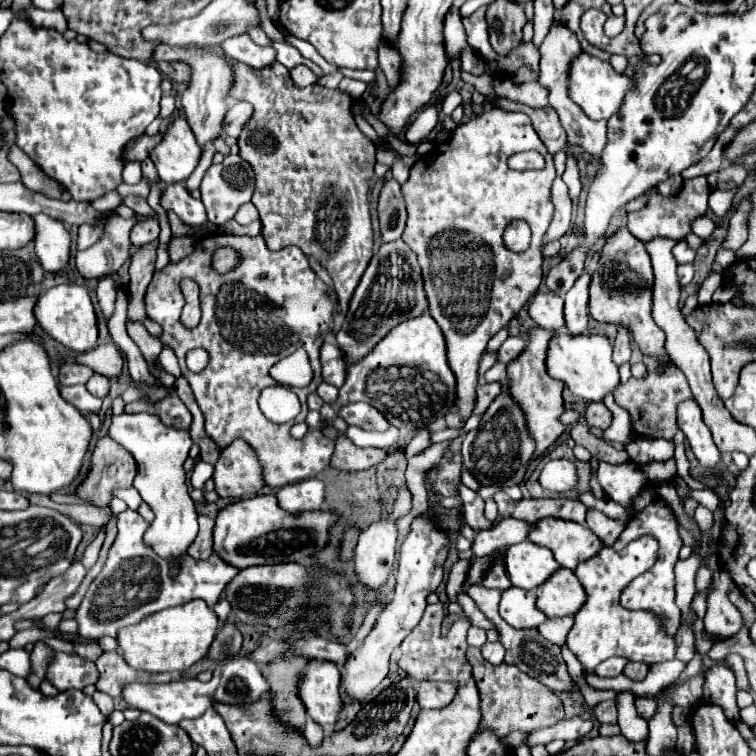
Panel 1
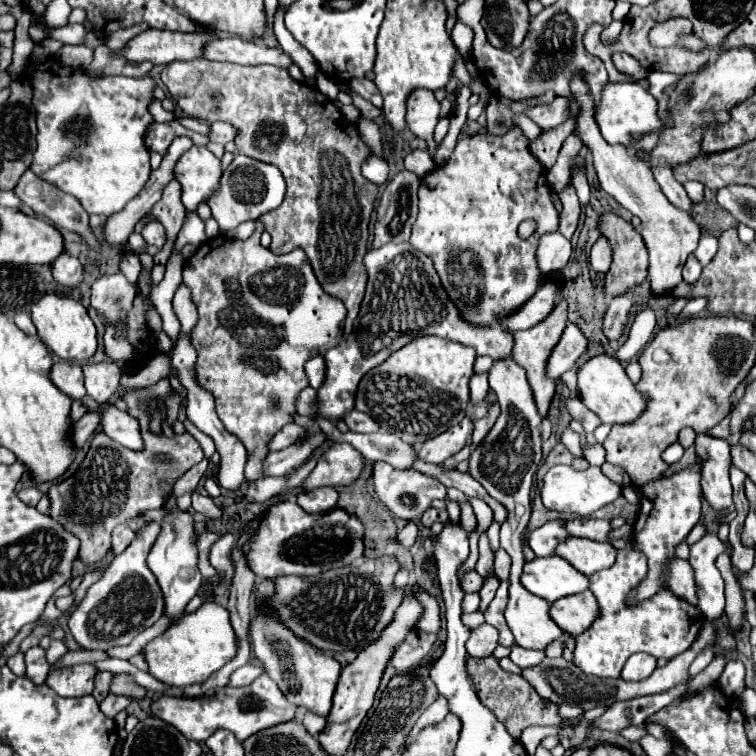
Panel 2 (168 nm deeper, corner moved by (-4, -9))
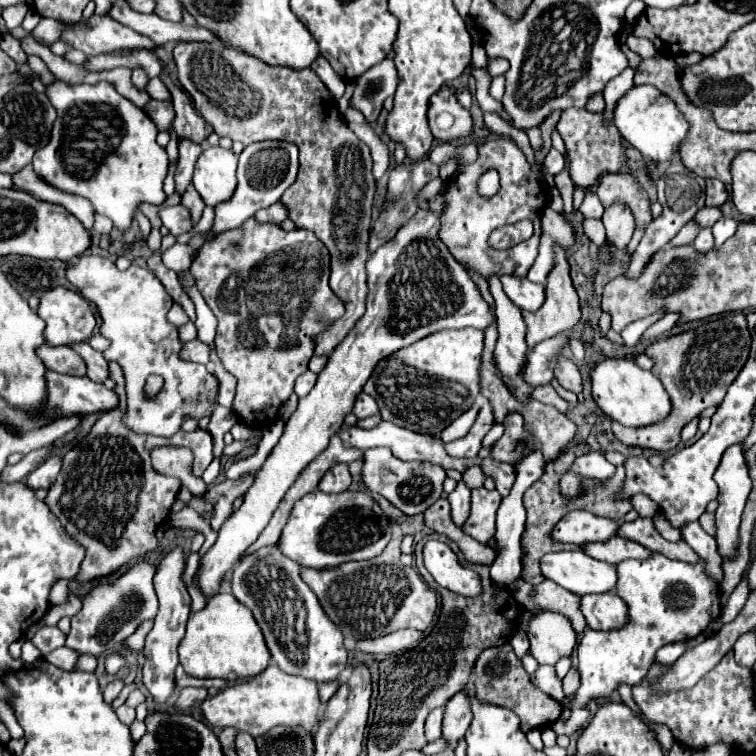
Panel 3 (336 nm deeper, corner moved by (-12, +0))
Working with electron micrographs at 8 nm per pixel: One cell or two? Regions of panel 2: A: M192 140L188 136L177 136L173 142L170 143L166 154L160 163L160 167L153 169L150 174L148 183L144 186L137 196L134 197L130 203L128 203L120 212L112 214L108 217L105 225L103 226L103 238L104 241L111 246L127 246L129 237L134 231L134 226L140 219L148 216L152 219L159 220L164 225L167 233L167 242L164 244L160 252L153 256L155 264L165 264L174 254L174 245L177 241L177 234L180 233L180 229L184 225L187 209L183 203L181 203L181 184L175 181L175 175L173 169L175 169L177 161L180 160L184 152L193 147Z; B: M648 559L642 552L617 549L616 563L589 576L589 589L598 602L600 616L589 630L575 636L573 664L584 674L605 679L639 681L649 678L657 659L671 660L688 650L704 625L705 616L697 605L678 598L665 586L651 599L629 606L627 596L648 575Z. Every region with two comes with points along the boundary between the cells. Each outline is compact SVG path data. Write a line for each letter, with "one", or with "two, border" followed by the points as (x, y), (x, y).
A: two, border (174, 180), (172, 179), (163, 188), (159, 199), (151, 206), (146, 215)
B: two, border (657, 658), (644, 652), (635, 652), (624, 663), (620, 671), (621, 678)

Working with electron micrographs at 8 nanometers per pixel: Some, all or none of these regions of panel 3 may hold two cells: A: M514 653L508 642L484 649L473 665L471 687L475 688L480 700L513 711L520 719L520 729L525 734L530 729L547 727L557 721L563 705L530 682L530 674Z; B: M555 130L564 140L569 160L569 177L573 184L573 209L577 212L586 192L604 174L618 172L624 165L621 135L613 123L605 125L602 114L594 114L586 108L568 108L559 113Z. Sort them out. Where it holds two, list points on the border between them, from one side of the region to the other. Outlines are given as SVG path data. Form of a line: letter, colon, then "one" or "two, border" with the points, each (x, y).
A: one
B: one

